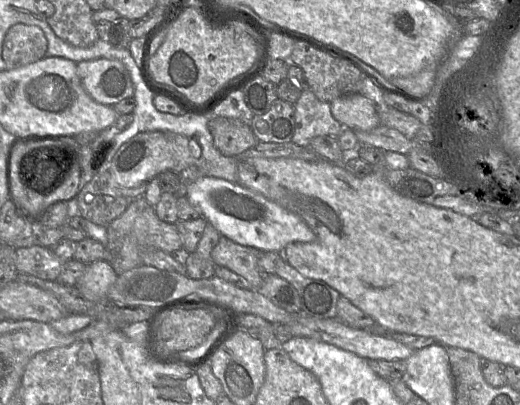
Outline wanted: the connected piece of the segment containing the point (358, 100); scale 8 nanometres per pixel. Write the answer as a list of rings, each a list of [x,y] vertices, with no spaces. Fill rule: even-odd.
[[[360,93],[344,95],[330,102],[333,117],[344,128],[369,131],[381,124],[371,100]]]

